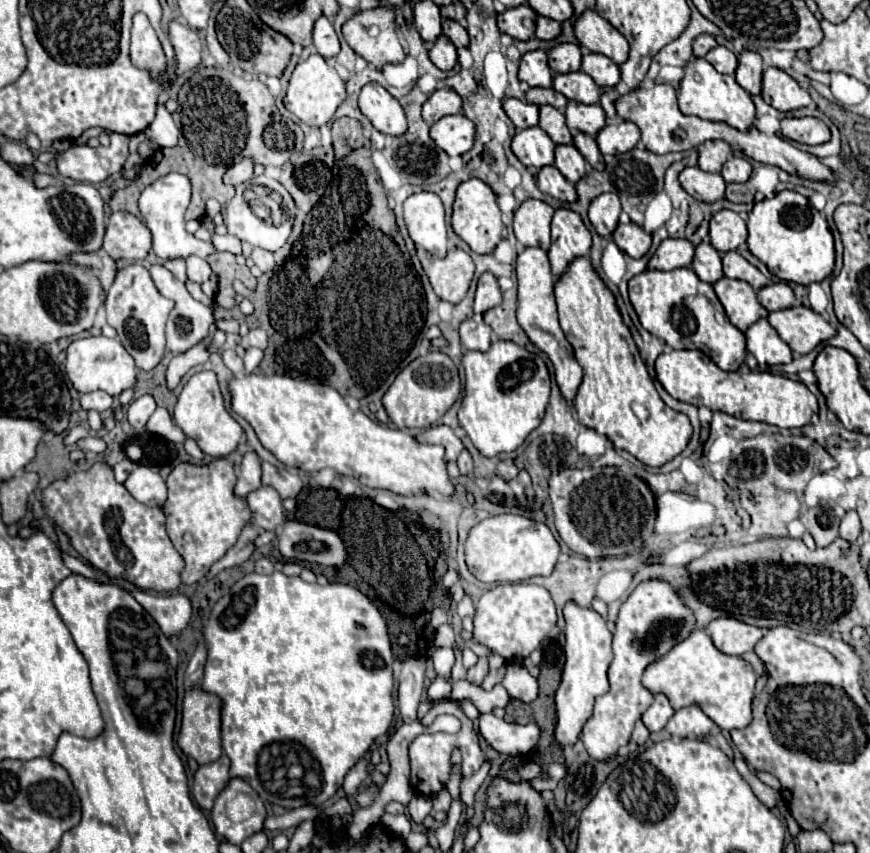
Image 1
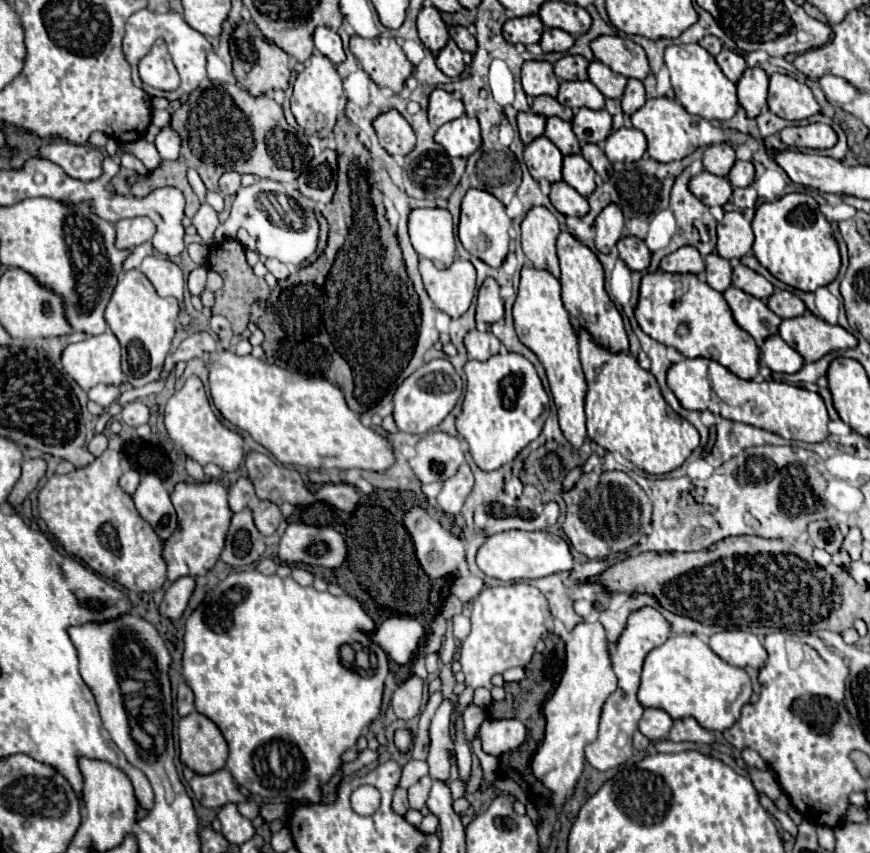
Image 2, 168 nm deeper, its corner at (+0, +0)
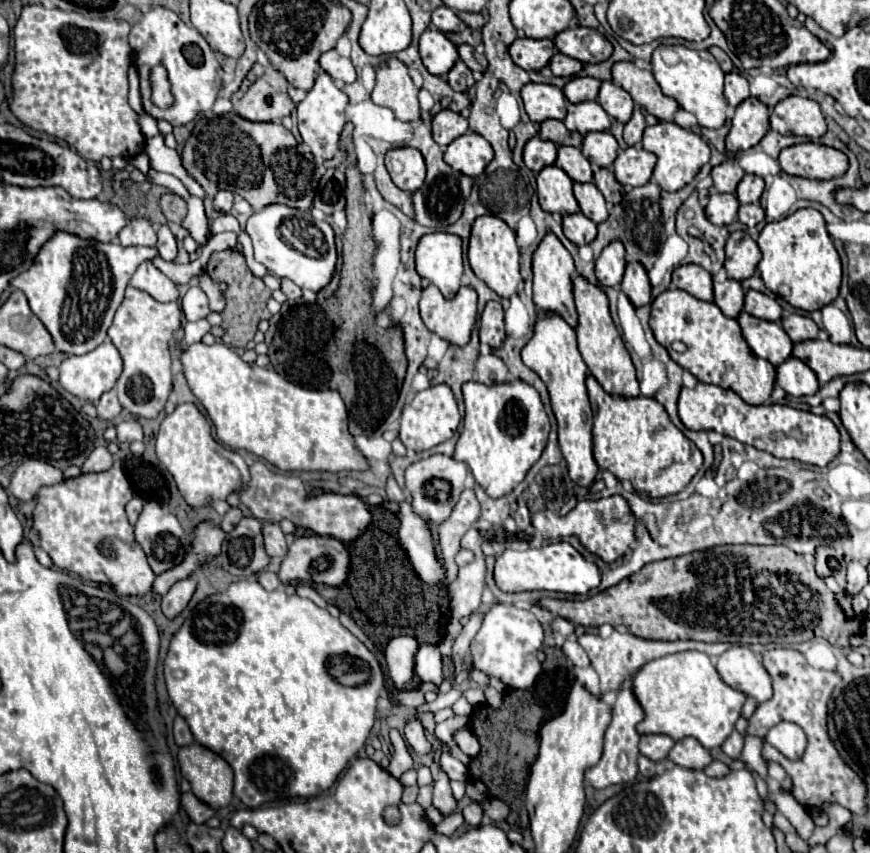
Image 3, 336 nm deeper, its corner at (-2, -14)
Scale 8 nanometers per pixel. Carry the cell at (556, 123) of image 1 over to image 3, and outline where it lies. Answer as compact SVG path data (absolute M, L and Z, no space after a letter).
M560 146L558 148L558 160L556 166L562 168L574 182L592 182L592 168L588 158L578 148L572 146Z

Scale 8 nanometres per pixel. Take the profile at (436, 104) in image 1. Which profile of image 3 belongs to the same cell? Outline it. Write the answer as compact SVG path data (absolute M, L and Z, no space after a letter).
M442 110L432 120L432 134L440 146L448 146L452 140L468 132L468 120L452 110Z

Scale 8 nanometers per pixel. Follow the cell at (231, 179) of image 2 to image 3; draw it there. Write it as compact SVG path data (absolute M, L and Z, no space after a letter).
M228 190L218 192L214 196L214 208L218 212L230 212L230 208L232 208L232 192L228 192Z

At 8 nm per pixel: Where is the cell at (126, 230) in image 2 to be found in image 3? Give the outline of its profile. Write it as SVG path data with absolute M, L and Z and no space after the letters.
M132 218L118 234L122 246L156 246L156 230L148 218Z

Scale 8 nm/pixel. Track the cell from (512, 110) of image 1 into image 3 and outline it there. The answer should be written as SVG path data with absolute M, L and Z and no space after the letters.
M538 136L532 138L524 148L524 162L532 172L540 172L546 166L552 166L556 162L556 144L544 142Z

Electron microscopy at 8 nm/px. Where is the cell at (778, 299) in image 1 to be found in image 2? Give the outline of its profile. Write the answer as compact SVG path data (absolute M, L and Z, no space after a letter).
M776 288L774 294L766 300L766 304L780 318L794 318L794 316L800 316L806 312L804 302L790 290Z

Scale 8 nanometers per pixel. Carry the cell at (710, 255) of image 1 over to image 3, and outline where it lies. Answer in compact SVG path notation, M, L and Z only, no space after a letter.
M726 278L726 280L716 280L714 282L714 298L716 306L728 316L728 318L738 318L740 312L744 310L744 288L740 286L738 280Z

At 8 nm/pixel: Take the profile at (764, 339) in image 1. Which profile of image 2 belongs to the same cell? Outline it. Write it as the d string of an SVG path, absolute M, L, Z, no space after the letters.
M778 334L768 336L760 344L760 358L762 364L766 364L772 372L794 374L804 364L804 358L798 352L794 352L794 348L790 348Z

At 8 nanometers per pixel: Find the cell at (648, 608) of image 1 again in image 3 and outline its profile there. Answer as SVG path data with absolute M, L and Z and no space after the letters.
M622 688L618 692L616 704L612 706L612 720L606 728L604 734L604 752L602 758L596 766L592 766L586 772L586 780L594 786L594 788L606 788L610 784L622 784L622 782L630 782L634 780L634 766L636 766L636 774L638 774L638 732L636 732L636 724L644 718L644 712L636 700L636 696L632 694L630 688Z

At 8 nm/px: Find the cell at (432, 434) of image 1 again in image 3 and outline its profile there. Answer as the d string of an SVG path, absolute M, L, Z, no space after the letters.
M434 454L428 456L416 464L412 464L406 470L406 488L412 494L412 510L424 520L444 520L442 516L450 514L452 508L456 506L460 492L464 490L464 480L466 480L468 468L464 462L456 462L450 456L444 454Z

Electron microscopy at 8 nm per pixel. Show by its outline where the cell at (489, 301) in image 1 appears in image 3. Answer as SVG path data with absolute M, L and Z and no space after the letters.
M488 302L480 316L480 342L490 348L500 348L504 342L504 310L500 302Z

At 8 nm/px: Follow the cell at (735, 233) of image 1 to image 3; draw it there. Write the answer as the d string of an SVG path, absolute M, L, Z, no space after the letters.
M732 232L726 242L726 262L724 268L728 278L746 280L756 272L756 266L762 258L758 244L746 232Z

